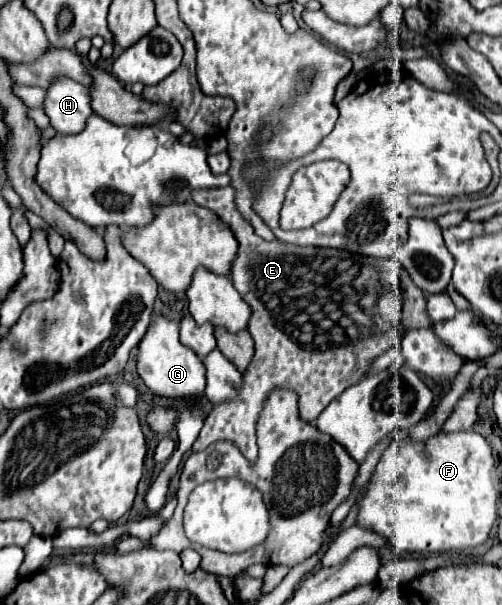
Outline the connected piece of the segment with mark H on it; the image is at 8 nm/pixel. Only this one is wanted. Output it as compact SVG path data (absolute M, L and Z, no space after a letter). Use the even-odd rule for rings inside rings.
M57 78L47 90L45 114L59 134L79 134L93 114L89 90L69 78Z

